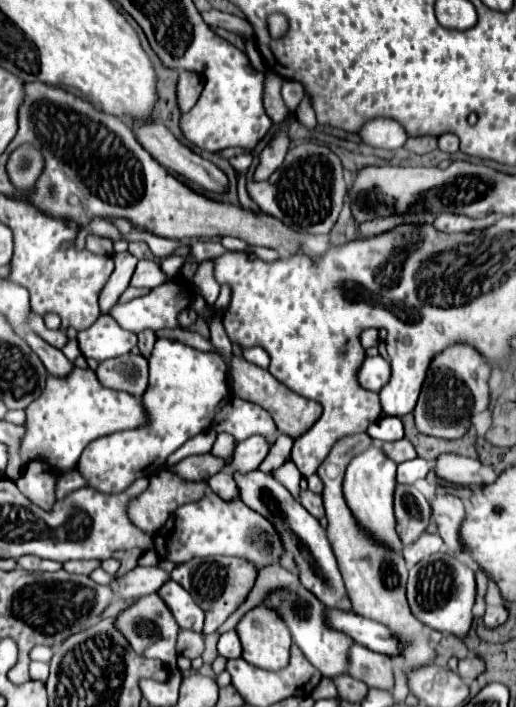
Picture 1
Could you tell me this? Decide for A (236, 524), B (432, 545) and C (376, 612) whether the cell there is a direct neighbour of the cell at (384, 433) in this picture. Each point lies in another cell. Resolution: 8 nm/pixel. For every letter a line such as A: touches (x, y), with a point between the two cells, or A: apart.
A: apart
B: apart
C: touches (371, 437)

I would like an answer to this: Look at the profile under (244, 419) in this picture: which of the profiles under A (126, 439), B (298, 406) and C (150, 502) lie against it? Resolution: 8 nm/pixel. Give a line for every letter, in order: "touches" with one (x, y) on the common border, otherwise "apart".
A: touches (214, 418)
B: touches (261, 408)
C: apart

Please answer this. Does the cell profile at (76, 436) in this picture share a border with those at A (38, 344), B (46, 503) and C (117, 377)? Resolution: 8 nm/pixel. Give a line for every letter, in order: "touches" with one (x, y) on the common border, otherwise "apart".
A: touches (62, 376)
B: touches (47, 462)
C: touches (114, 388)

